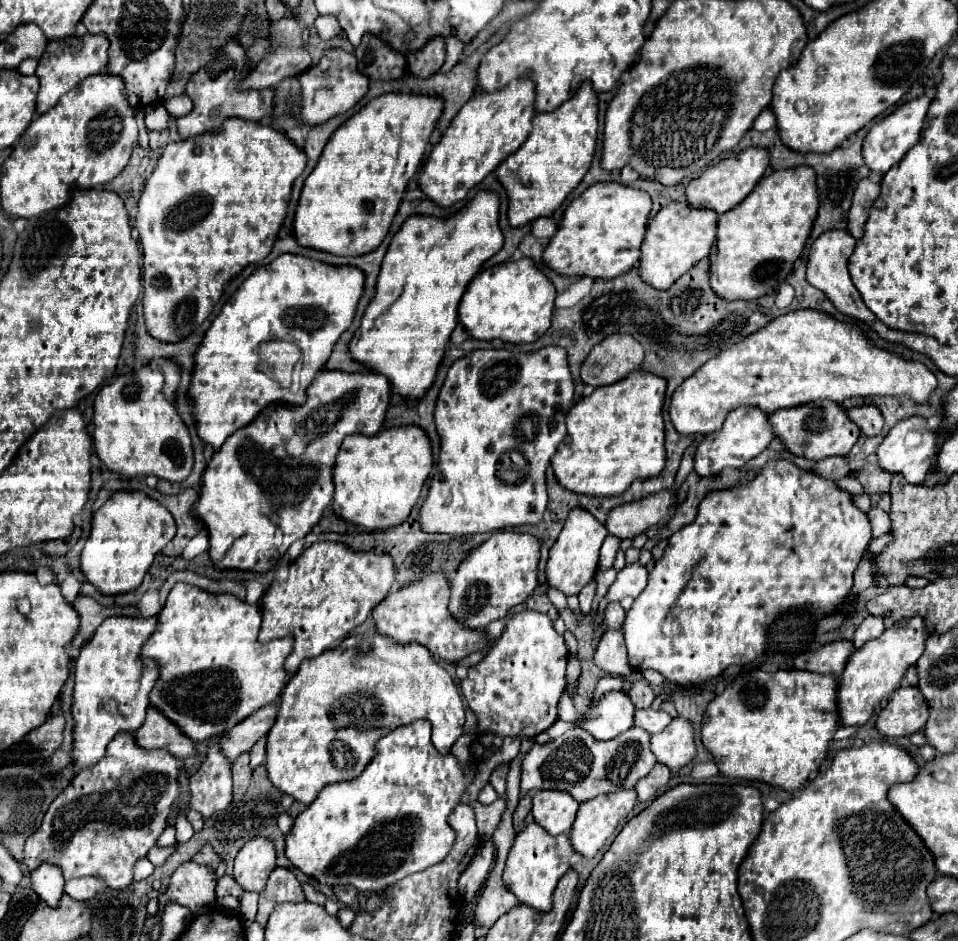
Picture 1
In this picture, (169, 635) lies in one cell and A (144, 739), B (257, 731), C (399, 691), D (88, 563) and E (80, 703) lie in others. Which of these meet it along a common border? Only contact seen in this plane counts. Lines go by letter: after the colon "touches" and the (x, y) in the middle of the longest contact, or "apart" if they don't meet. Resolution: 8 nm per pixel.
A: touches (175, 723)
B: touches (250, 715)
C: touches (283, 688)
D: apart
E: touches (152, 658)

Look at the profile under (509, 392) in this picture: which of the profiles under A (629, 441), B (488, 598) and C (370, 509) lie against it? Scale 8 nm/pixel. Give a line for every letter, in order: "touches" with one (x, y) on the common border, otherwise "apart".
A: touches (565, 435)
B: touches (499, 530)
C: touches (432, 472)

